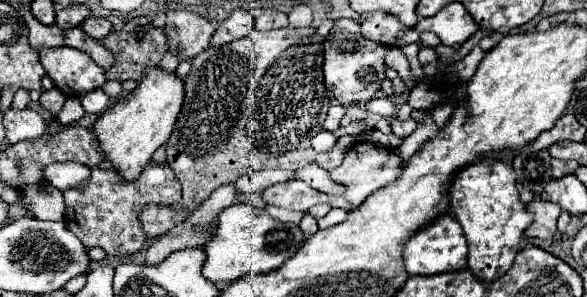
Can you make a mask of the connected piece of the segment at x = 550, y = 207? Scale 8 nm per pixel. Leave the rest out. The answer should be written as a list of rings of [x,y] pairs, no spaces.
[[[534,198],[528,204],[528,210],[534,214],[534,224],[526,230],[526,236],[550,240],[556,234],[556,222],[558,222],[562,208],[558,204]]]

